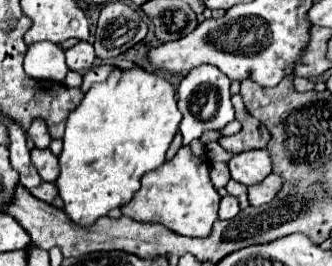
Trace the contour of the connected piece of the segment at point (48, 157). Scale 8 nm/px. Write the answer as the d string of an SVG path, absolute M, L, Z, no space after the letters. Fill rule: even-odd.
M34 147L30 151L30 157L32 157L32 163L44 181L56 181L60 167L58 167L58 157L50 149Z

